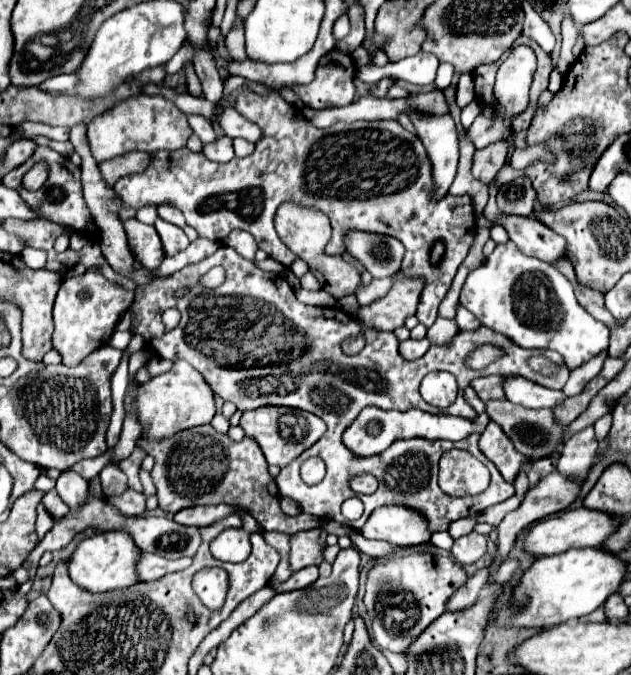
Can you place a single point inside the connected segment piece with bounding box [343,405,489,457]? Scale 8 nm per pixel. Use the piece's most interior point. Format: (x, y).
(373, 431)

